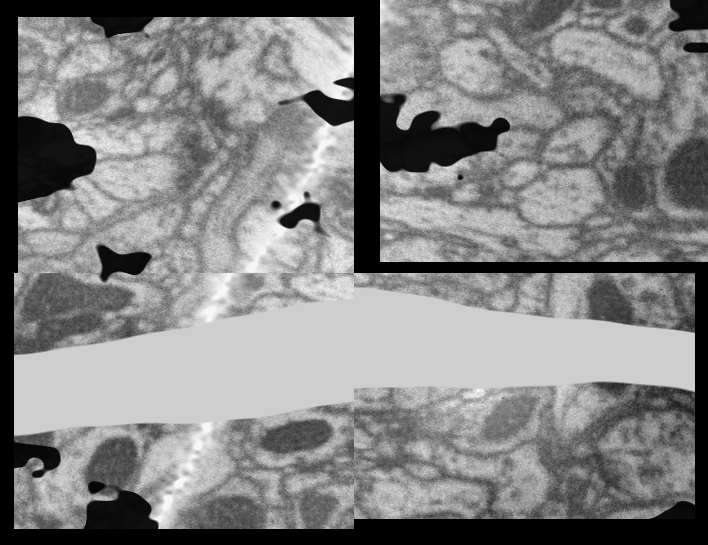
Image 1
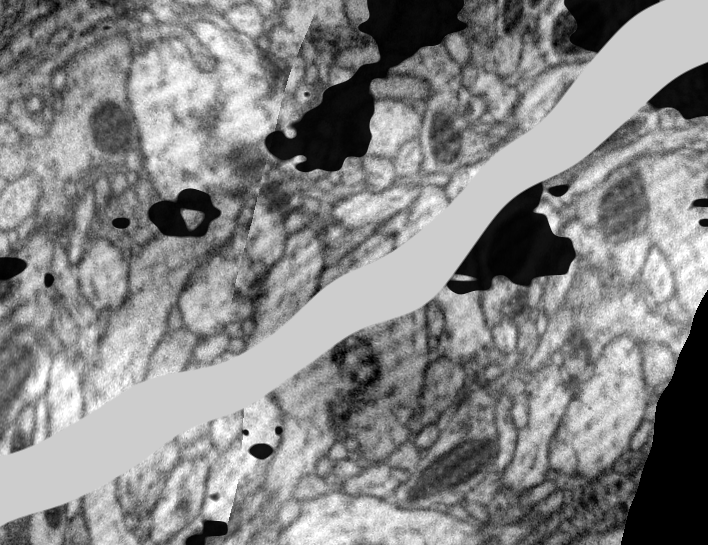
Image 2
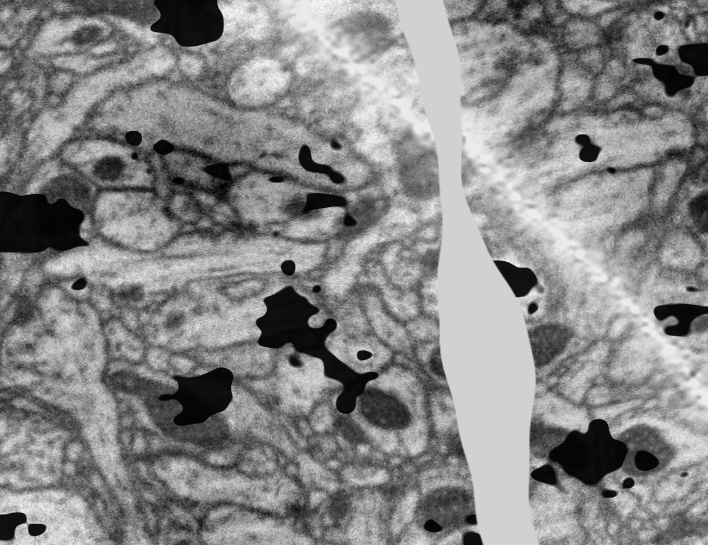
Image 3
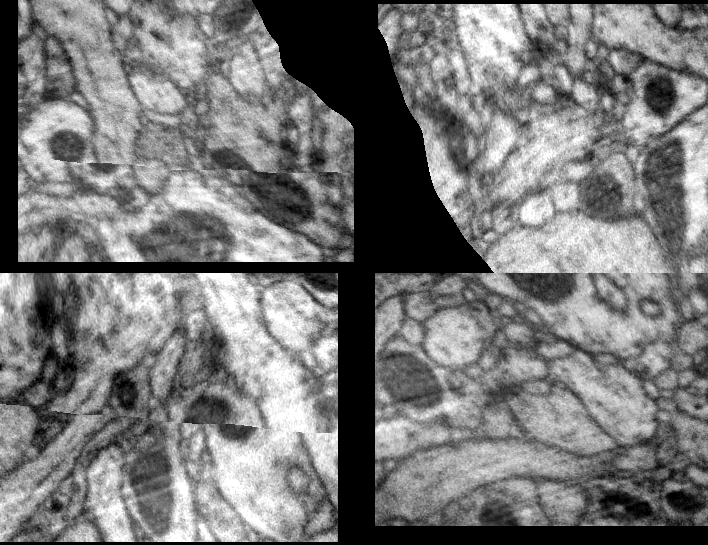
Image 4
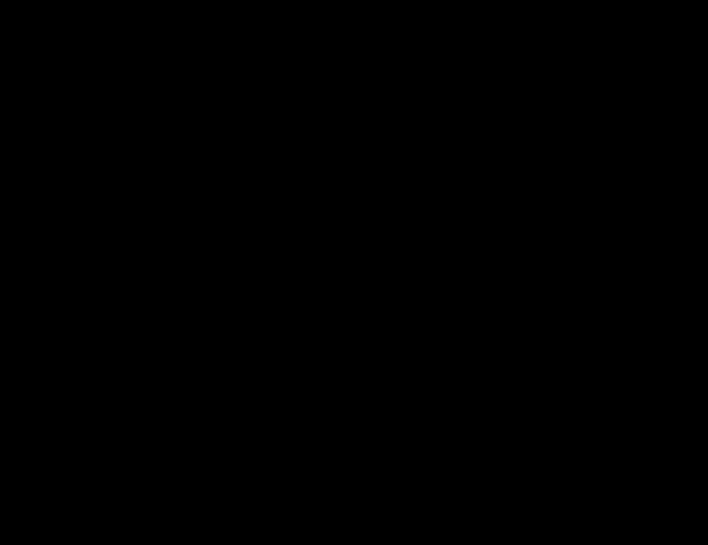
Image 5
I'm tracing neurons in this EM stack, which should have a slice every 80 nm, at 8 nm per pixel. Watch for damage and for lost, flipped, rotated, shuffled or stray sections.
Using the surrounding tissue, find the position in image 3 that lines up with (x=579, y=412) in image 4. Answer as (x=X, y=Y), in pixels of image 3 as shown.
(x=591, y=184)

